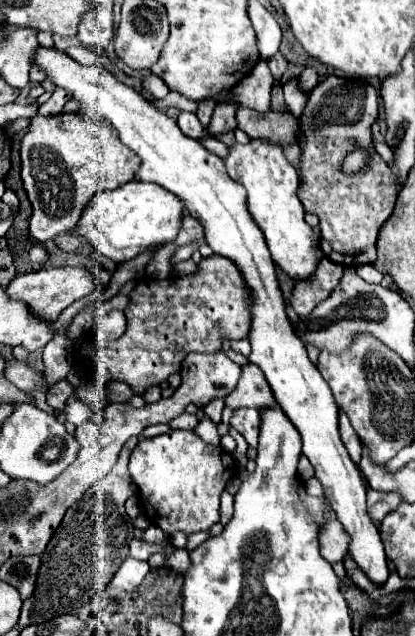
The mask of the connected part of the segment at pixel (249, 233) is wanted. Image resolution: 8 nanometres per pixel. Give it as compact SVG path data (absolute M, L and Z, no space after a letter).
M38 48L34 64L40 64L48 72L48 80L52 80L56 86L70 90L72 98L90 114L104 116L118 130L120 140L142 158L142 166L134 180L154 182L182 198L186 202L186 210L204 226L206 244L214 250L214 254L230 258L238 266L250 292L252 322L248 340L252 344L252 352L248 360L264 372L276 402L300 432L302 454L314 466L324 496L336 512L336 520L340 520L350 536L348 550L352 560L376 586L384 586L390 576L384 546L376 524L366 512L366 486L362 484L360 472L350 460L338 434L338 406L328 382L310 362L306 346L296 336L286 314L286 302L276 280L274 262L260 228L248 214L244 188L228 178L222 158L208 152L200 142L192 142L192 138L184 136L176 120L152 108L152 104L134 88L118 82L100 66L82 66L56 48Z

